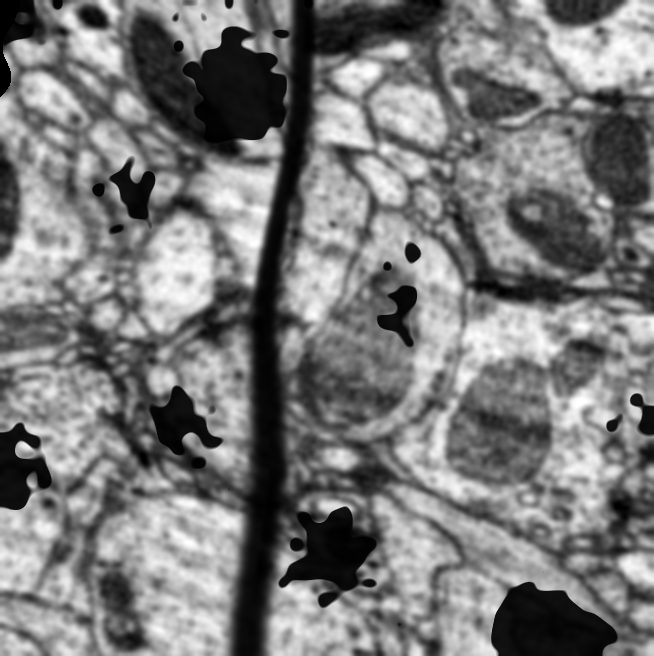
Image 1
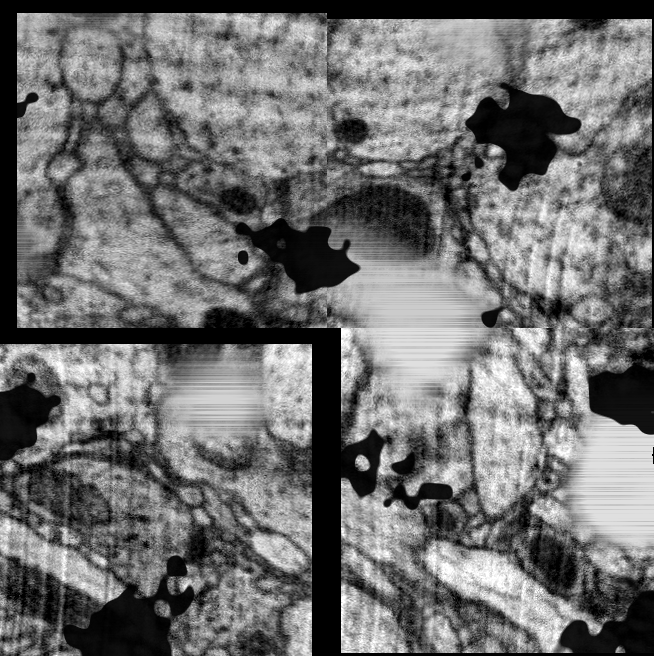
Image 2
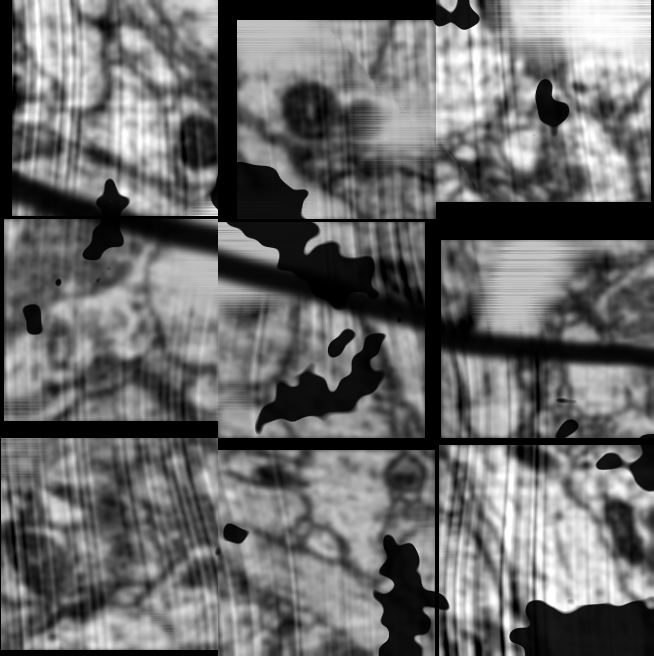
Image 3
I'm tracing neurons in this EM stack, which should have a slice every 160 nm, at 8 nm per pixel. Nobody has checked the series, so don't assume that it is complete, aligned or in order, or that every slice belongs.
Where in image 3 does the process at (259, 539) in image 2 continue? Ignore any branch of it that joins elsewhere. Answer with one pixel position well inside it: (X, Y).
(205, 394)

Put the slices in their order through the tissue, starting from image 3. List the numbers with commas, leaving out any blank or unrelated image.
3, 1, 2

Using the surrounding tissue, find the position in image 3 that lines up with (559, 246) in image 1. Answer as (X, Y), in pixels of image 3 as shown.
(56, 463)

